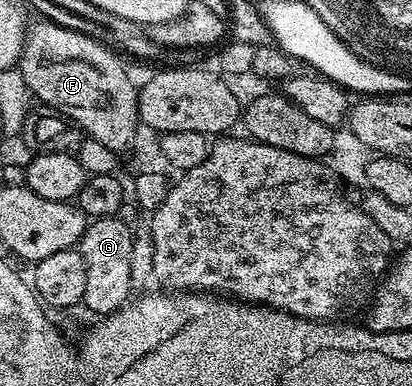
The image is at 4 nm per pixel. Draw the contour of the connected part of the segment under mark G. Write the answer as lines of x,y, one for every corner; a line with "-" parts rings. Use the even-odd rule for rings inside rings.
121,217
95,218
87,221
86,230
78,241
76,249
84,256
84,268
88,271
88,281
84,287
81,305
87,306
94,316
115,314
131,301
131,257
133,232
129,225
121,222

